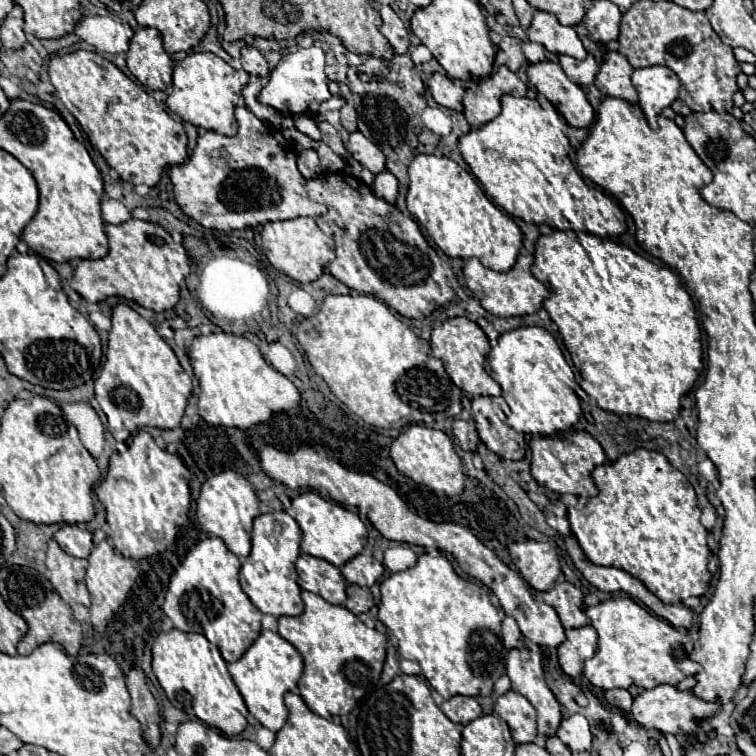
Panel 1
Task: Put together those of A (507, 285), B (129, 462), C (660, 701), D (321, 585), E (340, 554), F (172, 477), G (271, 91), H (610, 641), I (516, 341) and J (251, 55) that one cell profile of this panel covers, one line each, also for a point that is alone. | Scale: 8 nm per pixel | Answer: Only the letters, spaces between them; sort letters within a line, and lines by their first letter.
A
B F
C
D
E
G
H
I
J

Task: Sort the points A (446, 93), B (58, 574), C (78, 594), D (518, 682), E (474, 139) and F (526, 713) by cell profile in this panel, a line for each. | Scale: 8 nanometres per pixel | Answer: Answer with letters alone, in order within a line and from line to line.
A
B C
D
E
F

